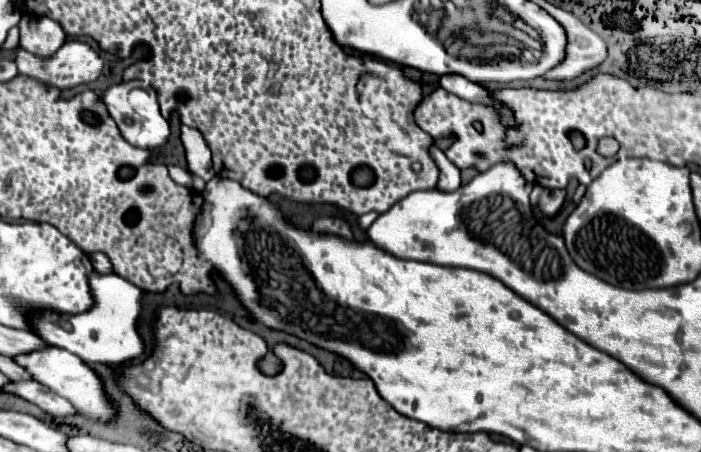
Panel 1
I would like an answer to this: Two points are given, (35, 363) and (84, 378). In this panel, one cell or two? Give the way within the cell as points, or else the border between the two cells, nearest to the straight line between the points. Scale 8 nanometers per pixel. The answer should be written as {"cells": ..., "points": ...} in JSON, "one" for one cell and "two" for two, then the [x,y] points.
{"cells":"one","points":[[60,371]]}

